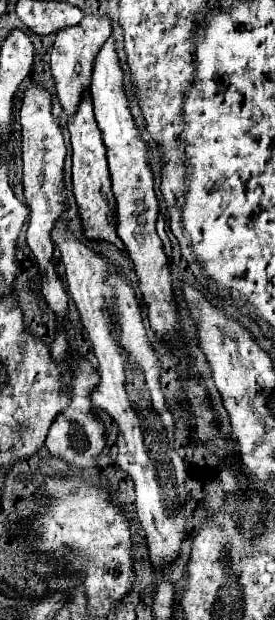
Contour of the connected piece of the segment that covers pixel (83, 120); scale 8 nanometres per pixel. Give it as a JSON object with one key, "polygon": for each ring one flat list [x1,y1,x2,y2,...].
{"polygon":[[83,91,77,111,69,117,69,133,73,147,73,191,83,219,87,237,105,239,115,243,119,249,125,249,115,233,115,197,111,193,111,179,105,159,105,143,101,141,101,131,93,115,93,99,89,91]]}

